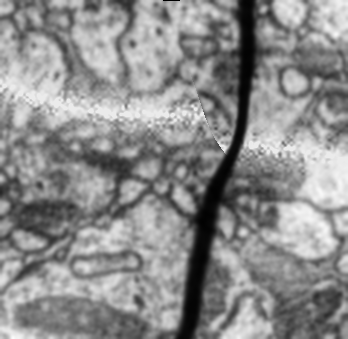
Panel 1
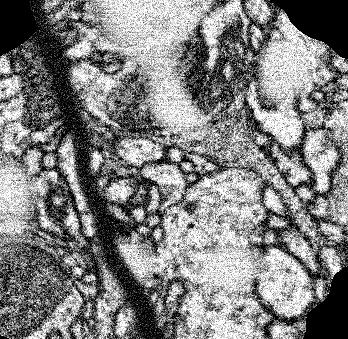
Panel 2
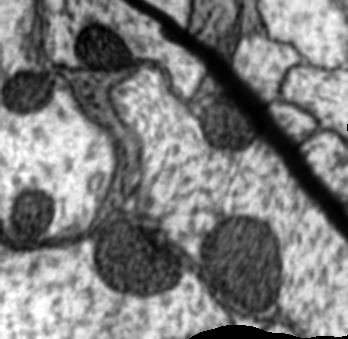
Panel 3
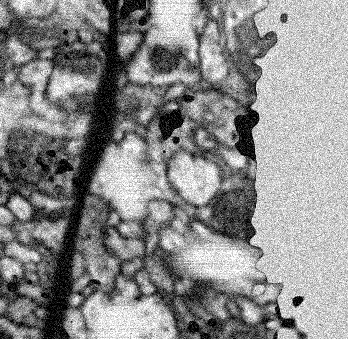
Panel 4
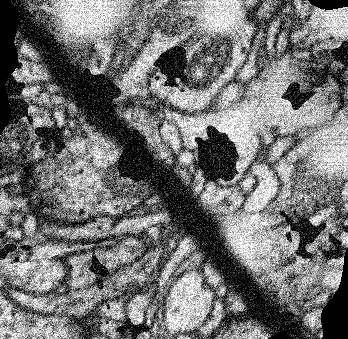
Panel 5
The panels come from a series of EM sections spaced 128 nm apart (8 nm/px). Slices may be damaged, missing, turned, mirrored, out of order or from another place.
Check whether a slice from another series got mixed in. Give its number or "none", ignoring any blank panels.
3

